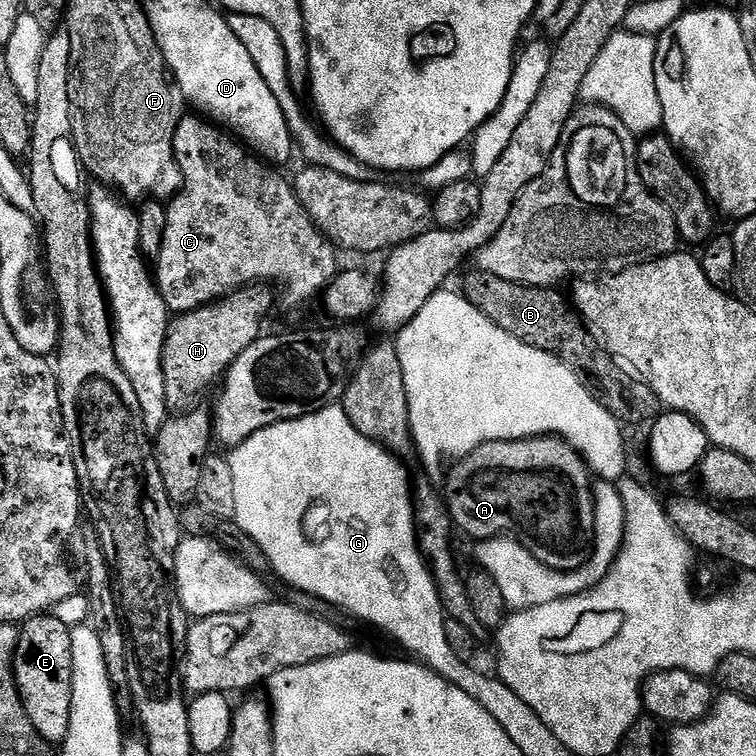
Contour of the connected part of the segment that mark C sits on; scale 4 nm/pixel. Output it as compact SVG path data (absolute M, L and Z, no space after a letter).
M185 114L180 119L172 145L184 175L184 187L167 205L166 234L162 238L162 250L154 262L156 286L169 313L193 312L202 304L215 304L231 292L261 282L275 286L279 299L281 296L288 308L306 303L311 296L319 297L337 274L338 252L332 241L308 217L289 177L287 180L279 176L273 165L249 151L223 127L196 114Z

